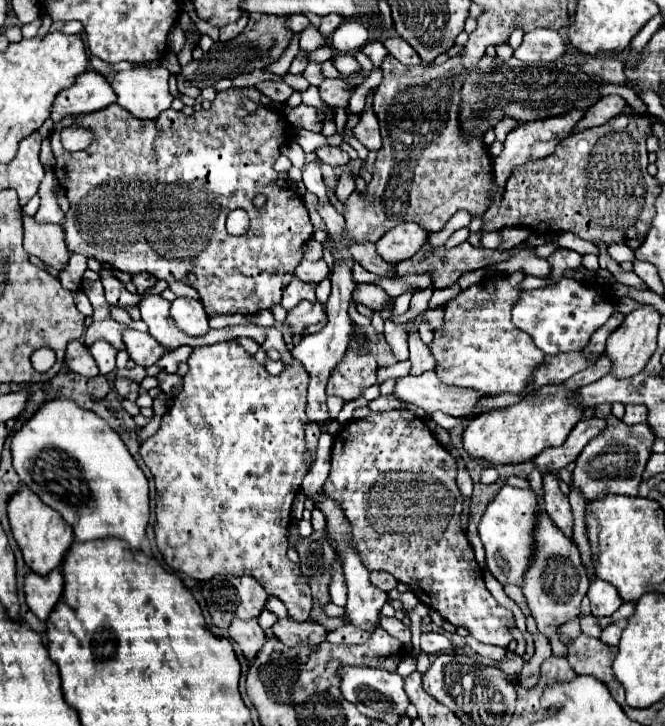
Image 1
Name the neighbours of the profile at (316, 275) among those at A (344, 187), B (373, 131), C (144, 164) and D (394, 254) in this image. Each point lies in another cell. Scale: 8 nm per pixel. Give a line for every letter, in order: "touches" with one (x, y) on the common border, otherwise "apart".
A: apart
B: apart
C: touches (297, 266)
D: apart

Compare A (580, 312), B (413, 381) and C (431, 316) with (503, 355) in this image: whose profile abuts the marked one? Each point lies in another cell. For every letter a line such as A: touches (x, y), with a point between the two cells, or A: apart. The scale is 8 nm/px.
A: touches (524, 330)
B: touches (457, 386)
C: touches (443, 321)

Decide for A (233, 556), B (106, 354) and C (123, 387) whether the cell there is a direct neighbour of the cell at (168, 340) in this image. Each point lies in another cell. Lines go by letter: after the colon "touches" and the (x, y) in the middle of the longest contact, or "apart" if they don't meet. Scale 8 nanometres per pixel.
A: touches (203, 345)
B: apart
C: apart

